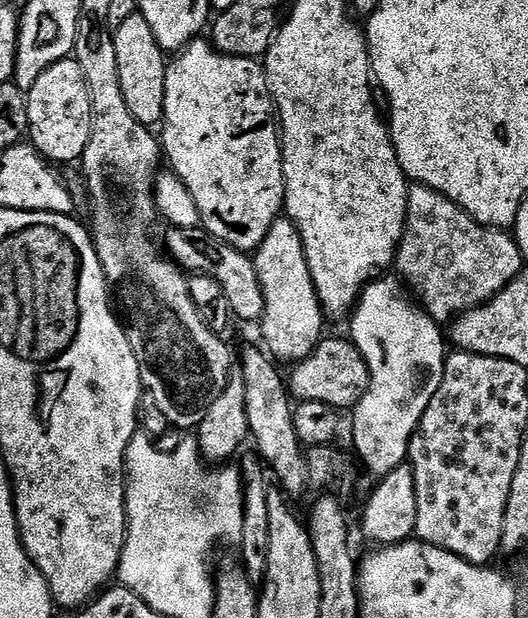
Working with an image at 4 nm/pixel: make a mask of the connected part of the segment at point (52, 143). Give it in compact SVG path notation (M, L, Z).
M74 58L59 60L34 82L28 97L27 139L33 148L53 165L72 164L83 157L92 137L92 103L86 74Z

